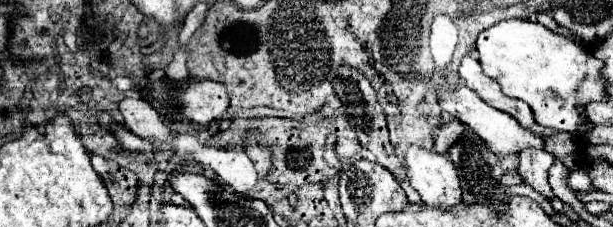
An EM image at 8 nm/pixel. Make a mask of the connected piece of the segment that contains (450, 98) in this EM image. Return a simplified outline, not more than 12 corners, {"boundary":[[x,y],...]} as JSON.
{"boundary":[[462,85],[440,107],[498,159],[544,149],[544,139]]}

